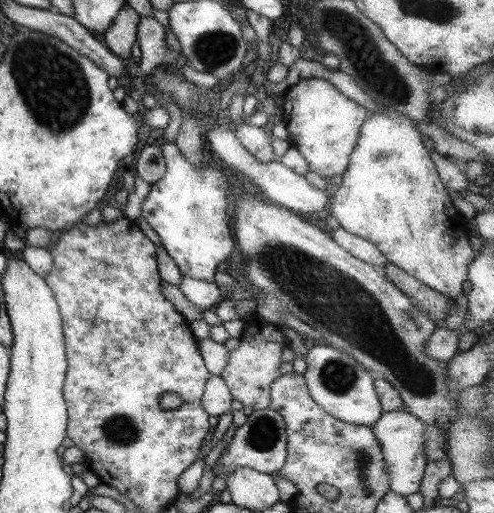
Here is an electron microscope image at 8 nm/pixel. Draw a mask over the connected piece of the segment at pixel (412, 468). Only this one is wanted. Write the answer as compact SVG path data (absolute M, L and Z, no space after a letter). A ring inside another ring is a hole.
M402 408L382 412L379 419L373 425L370 425L370 428L379 442L383 459L385 459L387 469L389 469L388 487L390 491L402 497L418 493L421 478L423 478L423 472L425 472L425 464L427 464L425 437L423 437L425 424Z

